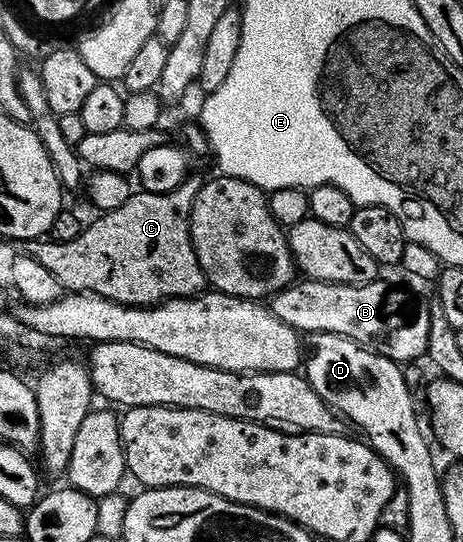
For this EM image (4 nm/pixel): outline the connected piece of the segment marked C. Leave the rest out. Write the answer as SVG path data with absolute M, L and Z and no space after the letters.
M188 175L179 188L171 192L136 191L123 205L104 211L92 224L84 227L73 242L64 244L29 240L25 244L26 255L37 258L67 292L93 292L118 304L160 304L162 300L176 300L182 296L198 296L204 291L205 277L197 262L197 254L191 245L191 204L199 193L200 177Z

